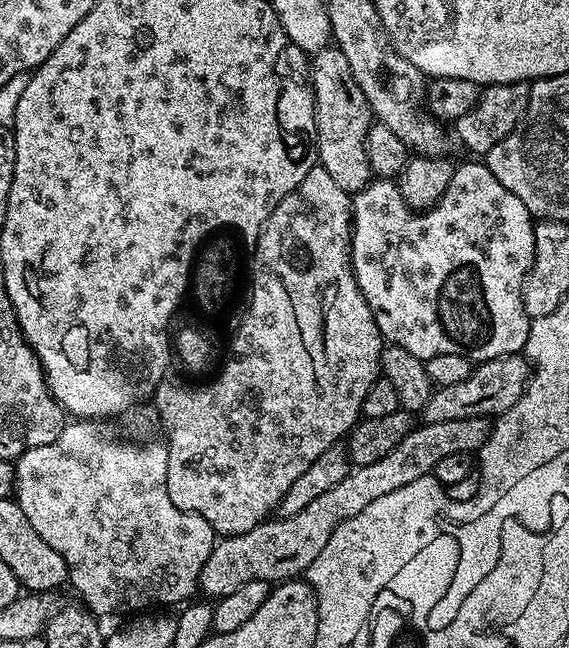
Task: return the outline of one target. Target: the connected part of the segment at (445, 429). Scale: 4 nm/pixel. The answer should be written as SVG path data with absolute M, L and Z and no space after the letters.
M487 416L454 418L451 422L421 423L413 427L412 432L406 434L394 450L390 450L390 454L382 454L382 458L378 458L378 462L370 462L370 466L353 467L348 476L338 482L338 486L314 498L314 502L310 502L310 506L305 506L299 514L293 514L290 518L269 518L263 524L254 526L254 530L246 530L246 534L217 539L210 550L210 558L206 558L206 566L202 566L199 591L211 598L219 598L234 594L234 590L238 590L238 586L246 586L246 582L283 582L303 577L310 562L322 554L330 534L334 534L342 521L366 510L370 502L378 502L382 494L402 490L402 486L409 482L432 475L434 466L438 466L439 460L449 454L479 453L489 431L490 420Z

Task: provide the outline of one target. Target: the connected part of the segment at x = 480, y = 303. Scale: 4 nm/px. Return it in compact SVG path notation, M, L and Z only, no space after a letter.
M487 163L464 164L453 171L450 186L446 186L446 194L433 208L417 210L410 207L402 198L396 180L392 178L376 178L368 183L360 192L352 196L352 269L356 275L358 286L374 314L374 322L380 335L389 345L410 350L419 360L434 358L434 354L462 354L467 360L479 362L493 360L503 356L515 356L523 353L524 343L528 340L530 317L526 314L522 302L524 279L528 276L530 266L534 262L534 234L536 224L534 217L522 206L522 198L518 194L510 194L494 174L490 174Z

